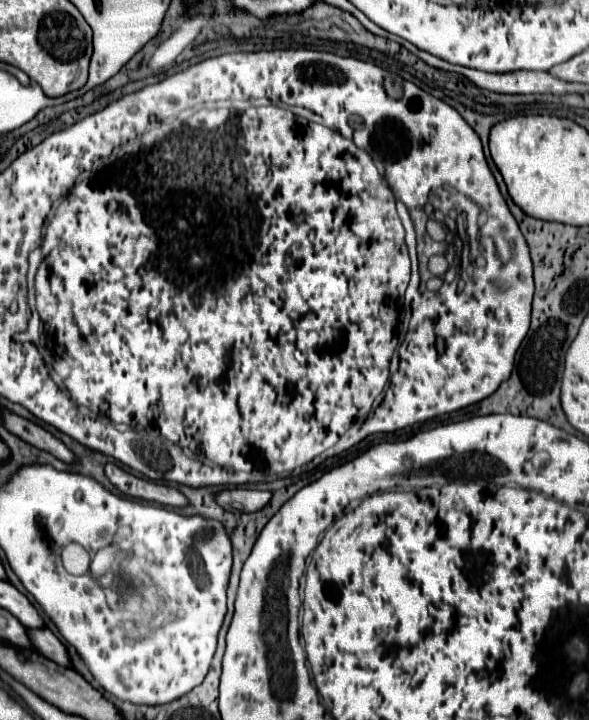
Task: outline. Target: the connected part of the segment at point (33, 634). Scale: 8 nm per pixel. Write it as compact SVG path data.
M42 628L42 630L28 630L28 636L32 640L32 644L36 646L36 650L46 656L48 660L64 666L64 668L72 668L72 660L70 660L70 654L66 650L66 646L48 630L48 628Z

